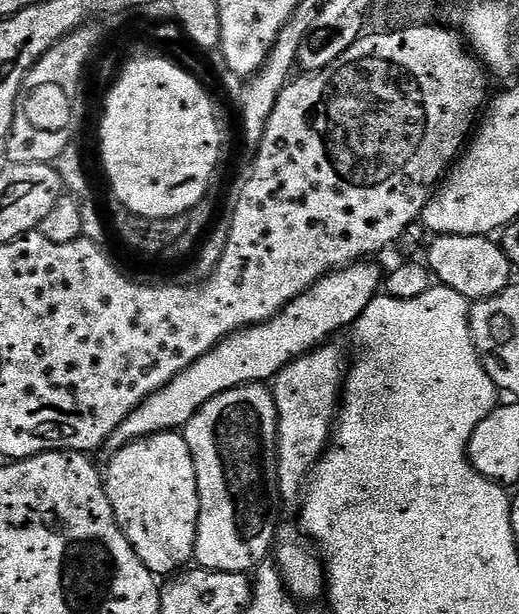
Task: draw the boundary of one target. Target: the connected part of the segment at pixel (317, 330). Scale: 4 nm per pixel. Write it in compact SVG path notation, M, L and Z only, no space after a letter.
M369 260L354 262L341 270L324 274L307 292L291 300L274 318L247 326L224 338L218 346L199 356L179 376L175 376L159 392L147 396L127 416L119 428L106 440L104 449L109 452L122 450L127 444L183 428L215 396L236 386L265 384L276 378L278 372L296 358L328 343L336 330L352 327L365 311L372 298L378 297L383 282L383 270Z

